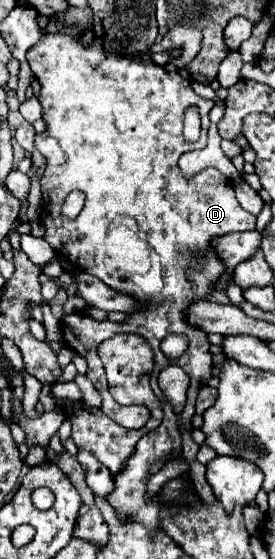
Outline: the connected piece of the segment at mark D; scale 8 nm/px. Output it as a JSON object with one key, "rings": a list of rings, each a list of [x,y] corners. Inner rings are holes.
{"rings":[[[176,25],[168,29],[160,43],[154,43],[150,51],[136,57],[104,55],[100,41],[96,41],[94,47],[82,47],[78,39],[60,33],[46,33],[38,45],[28,51],[32,73],[42,85],[38,99],[44,107],[44,121],[48,123],[46,133],[36,135],[34,139],[36,149],[48,161],[40,181],[44,201],[40,221],[46,227],[44,239],[60,259],[98,277],[120,293],[134,295],[140,301],[140,307],[122,323],[97,321],[78,312],[62,319],[64,341],[76,353],[86,357],[86,377],[100,391],[104,399],[100,409],[110,419],[122,419],[122,411],[126,411],[126,407],[116,405],[108,391],[104,367],[100,367],[102,363],[96,351],[98,345],[114,333],[136,333],[144,337],[154,351],[152,383],[156,397],[162,401],[164,419],[156,429],[156,435],[146,433],[138,441],[136,451],[126,459],[120,475],[114,475],[114,491],[106,497],[118,523],[136,521],[150,533],[162,529],[160,511],[164,509],[164,501],[160,501],[158,493],[146,493],[150,467],[158,461],[166,461],[170,455],[182,455],[182,429],[186,427],[188,433],[194,431],[192,417],[196,393],[212,377],[208,333],[190,325],[186,311],[192,301],[202,301],[212,293],[216,281],[226,271],[224,261],[214,251],[212,239],[232,231],[256,229],[256,217],[240,207],[232,181],[218,169],[208,167],[192,179],[186,179],[178,169],[182,153],[202,149],[206,145],[206,131],[210,125],[208,111],[214,107],[214,101],[196,95],[192,83],[178,75],[178,71],[189,64],[189,59],[198,55],[200,41],[202,35],[196,27]],[[174,49],[180,49],[180,55],[168,65],[162,67],[150,61],[152,53],[172,53]],[[190,105],[198,105],[202,117],[202,135],[196,143],[188,143],[180,129],[182,113]],[[74,189],[80,189],[86,195],[86,205],[76,219],[64,221],[60,219],[60,207],[66,193]],[[208,259],[212,259],[212,279],[202,273]],[[178,331],[190,339],[188,351],[180,359],[172,361],[190,377],[188,401],[182,413],[174,413],[156,383],[158,373],[170,365],[160,351],[160,341],[168,333]]]}

